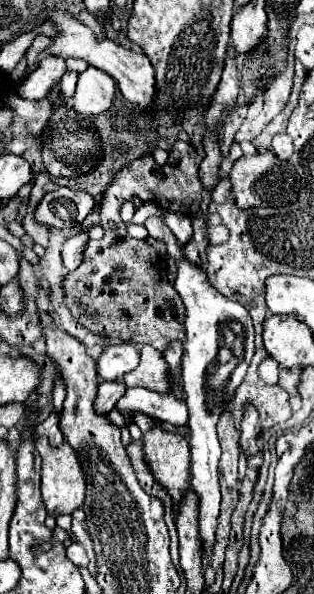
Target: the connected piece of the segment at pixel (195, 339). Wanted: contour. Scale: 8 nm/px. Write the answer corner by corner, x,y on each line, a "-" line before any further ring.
149,218
145,222
149,236
159,238
167,244
167,254
177,260
179,272
175,280
175,288
185,304
185,352
181,362
181,384
183,384
183,398
189,408
189,428
191,428
191,484
195,484
195,492
199,492
199,534
203,536
205,556
211,554
211,540
215,540
215,524
219,516
219,472
217,462
221,456
219,440
217,440
217,420
225,410
225,404
233,398
237,386
243,382
243,376
249,368
249,362
255,354
253,346
253,324
249,310
239,304
231,302
211,284
207,282
207,274
203,268
191,268
183,256
179,256
179,244
171,230
163,224
163,218

